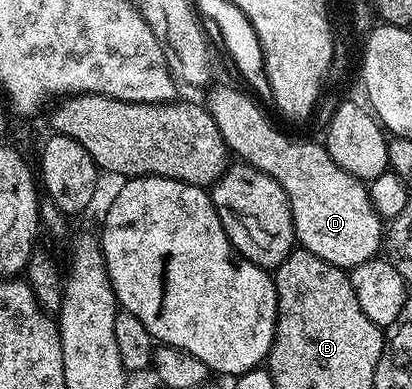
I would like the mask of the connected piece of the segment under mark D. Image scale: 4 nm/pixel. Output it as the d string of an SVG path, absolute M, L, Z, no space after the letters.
M214 83L205 93L204 108L212 115L216 127L220 127L220 135L231 154L264 171L264 175L272 175L284 187L294 220L294 235L301 248L347 271L379 256L384 221L374 210L369 188L341 169L328 155L325 144L297 141L281 133L262 114L263 106L249 92L241 93L234 85Z

